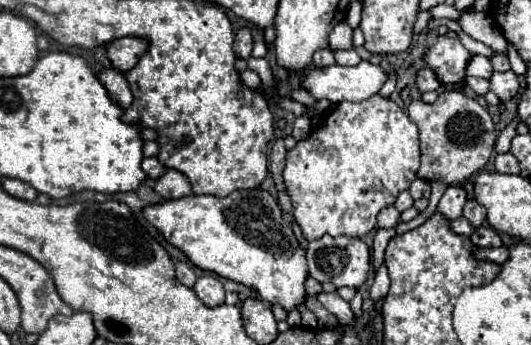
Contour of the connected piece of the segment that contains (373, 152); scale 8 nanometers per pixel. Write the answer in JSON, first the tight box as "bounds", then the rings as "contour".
{"bounds":[284,94,420,240],"contour":[[[376,94],[376,96],[372,96],[372,98],[368,98],[368,100],[362,100],[362,102],[340,102],[340,104],[336,104],[336,106],[328,112],[324,124],[322,124],[318,130],[314,130],[308,138],[300,140],[300,142],[296,144],[296,148],[286,154],[284,184],[286,184],[288,194],[290,194],[290,198],[292,198],[292,204],[294,204],[294,218],[296,218],[296,222],[300,224],[300,228],[302,228],[306,240],[316,240],[316,238],[320,238],[322,234],[330,234],[330,236],[358,236],[358,238],[360,238],[360,236],[364,236],[366,232],[370,232],[370,230],[376,228],[376,216],[378,216],[378,212],[380,212],[384,206],[394,204],[398,192],[410,188],[410,182],[416,180],[416,170],[418,170],[418,166],[420,166],[420,144],[418,144],[418,128],[416,128],[416,124],[408,118],[408,114],[406,114],[396,102],[392,102],[390,98],[382,98],[382,96]]]}

